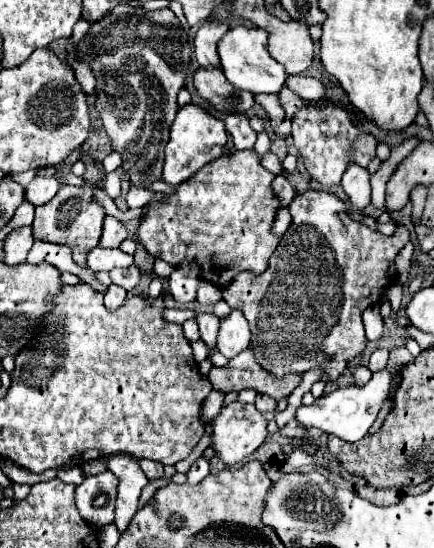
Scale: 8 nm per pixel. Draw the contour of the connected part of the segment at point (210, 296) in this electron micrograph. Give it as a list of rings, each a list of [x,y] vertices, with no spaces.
[[[202,279],[200,287],[198,287],[198,301],[200,303],[216,303],[222,299],[220,289],[214,289],[214,285],[210,285],[210,281]]]

